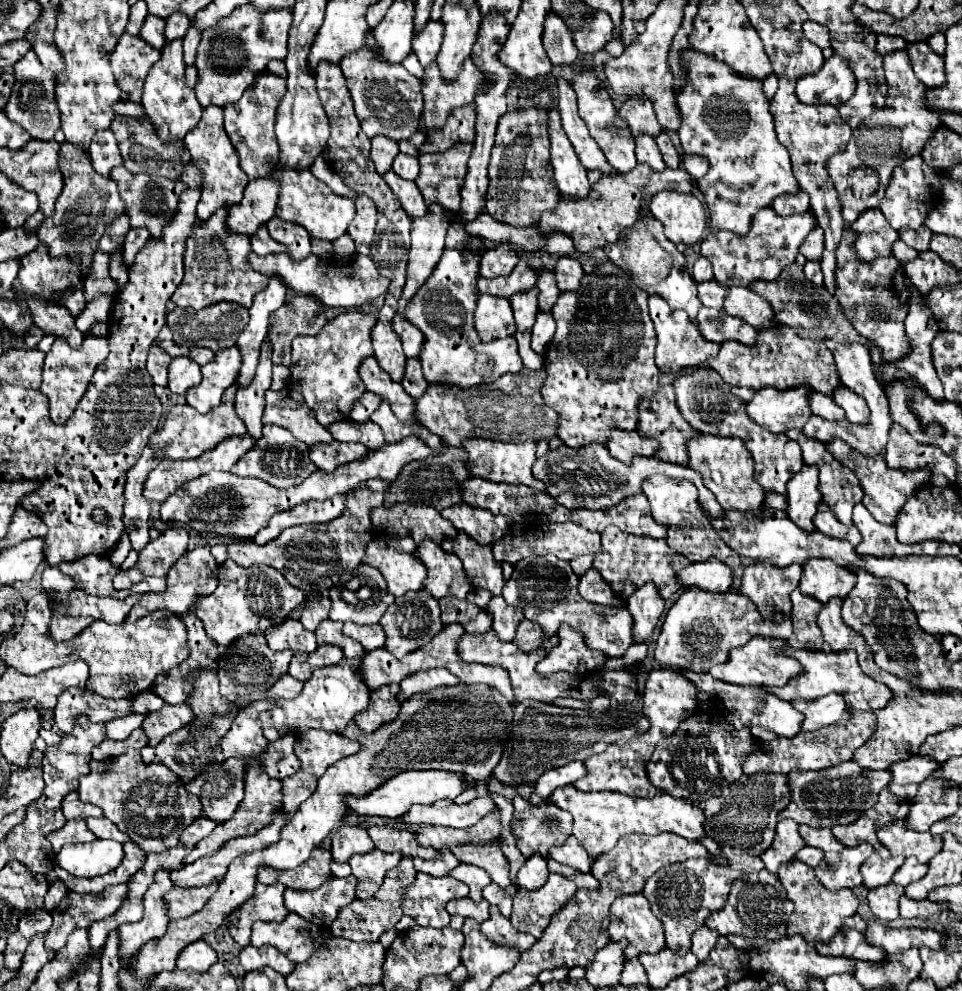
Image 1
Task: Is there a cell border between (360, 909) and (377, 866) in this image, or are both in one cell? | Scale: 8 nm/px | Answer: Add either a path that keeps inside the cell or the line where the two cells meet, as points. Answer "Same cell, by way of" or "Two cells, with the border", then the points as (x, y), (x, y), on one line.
Two cells, with the border (356, 899), (373, 899), (375, 892), (379, 890), (383, 883), (385, 874), (395, 866), (398, 866), (402, 859)

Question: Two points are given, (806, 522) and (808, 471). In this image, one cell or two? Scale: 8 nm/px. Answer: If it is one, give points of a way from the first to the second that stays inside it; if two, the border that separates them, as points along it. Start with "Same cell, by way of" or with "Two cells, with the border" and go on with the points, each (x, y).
Same cell, by way of (804, 497)

